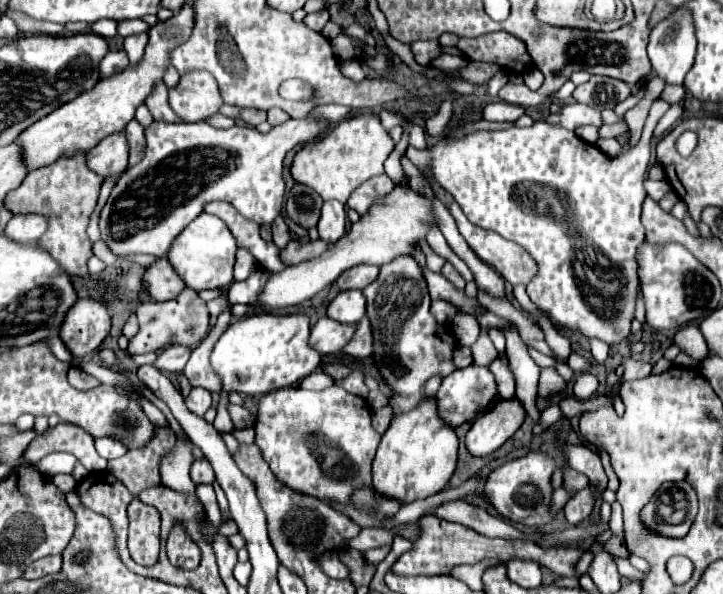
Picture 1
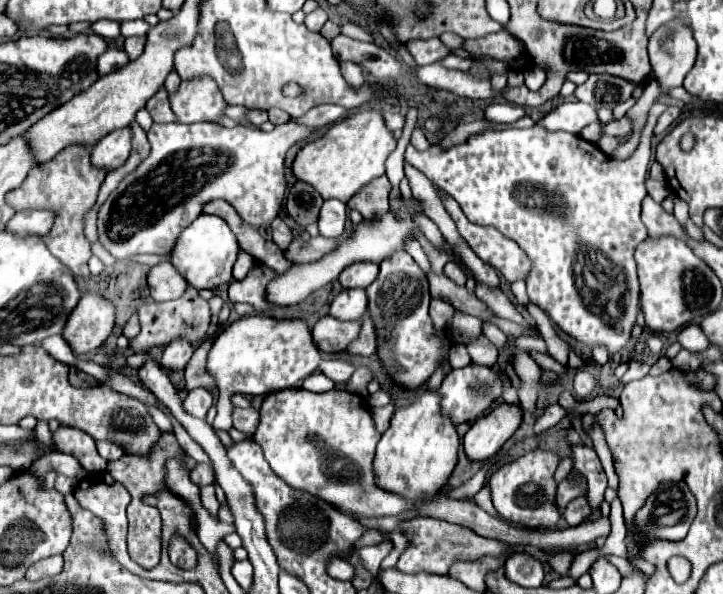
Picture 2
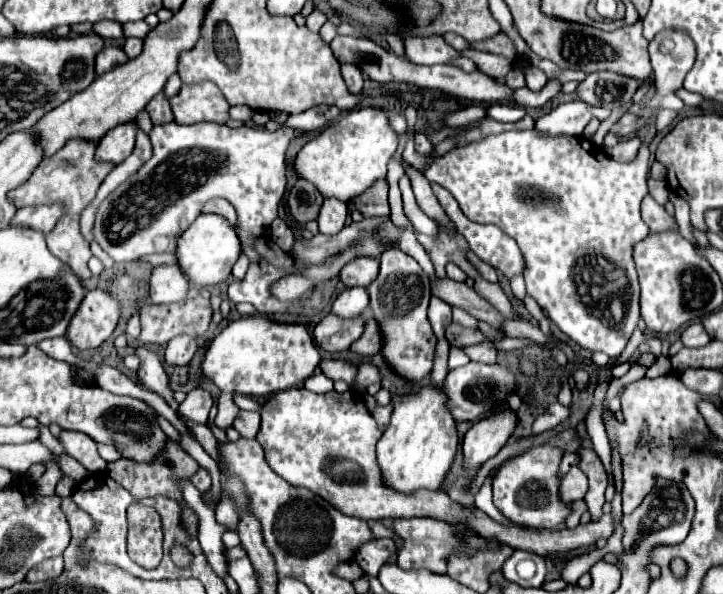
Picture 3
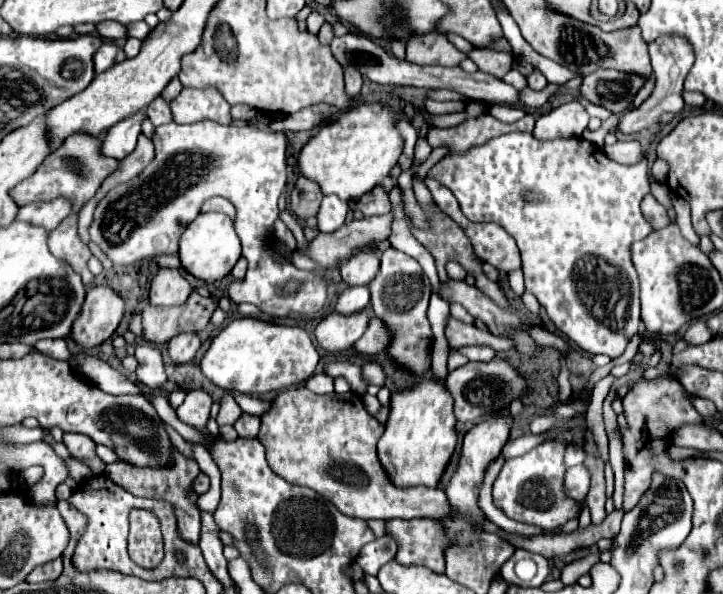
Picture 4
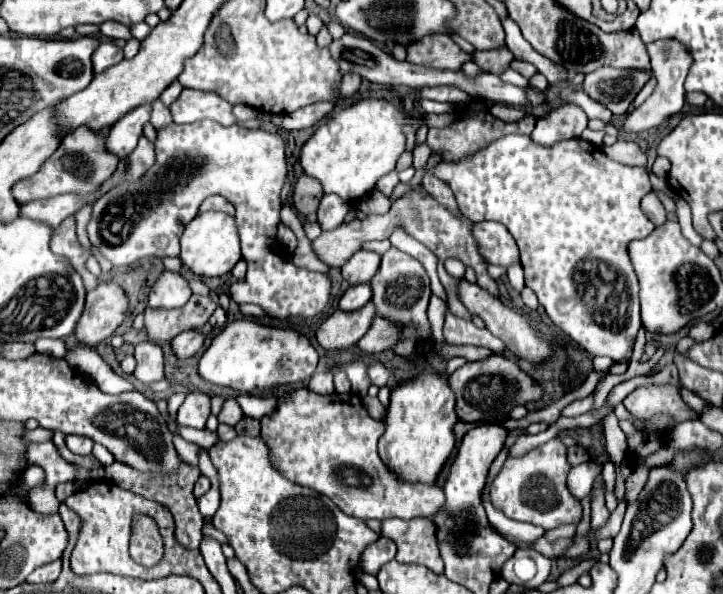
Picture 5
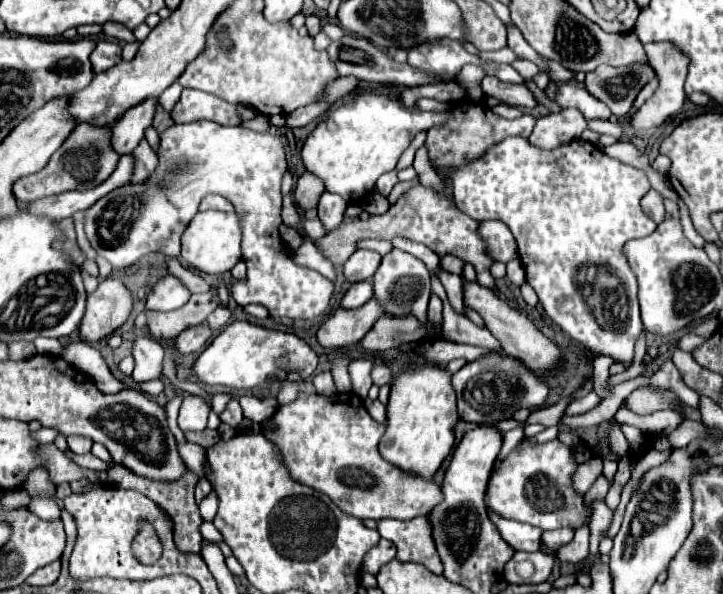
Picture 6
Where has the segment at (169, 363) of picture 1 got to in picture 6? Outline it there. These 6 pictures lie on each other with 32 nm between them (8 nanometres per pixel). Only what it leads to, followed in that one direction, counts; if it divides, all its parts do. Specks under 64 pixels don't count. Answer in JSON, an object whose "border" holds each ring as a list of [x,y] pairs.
{"border":[[[200,324],[196,328],[188,328],[184,330],[178,338],[174,348],[182,354],[190,354],[190,352],[198,352],[200,348],[204,348],[204,344],[208,342],[208,338],[212,336],[212,328],[206,324]]]}

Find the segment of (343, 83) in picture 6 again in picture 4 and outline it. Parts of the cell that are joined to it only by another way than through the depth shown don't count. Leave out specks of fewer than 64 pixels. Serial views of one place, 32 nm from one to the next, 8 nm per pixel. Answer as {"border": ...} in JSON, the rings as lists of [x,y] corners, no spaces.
{"border":[[[348,68],[348,70],[344,70],[344,88],[346,88],[346,94],[350,94],[350,96],[356,96],[356,94],[360,94],[360,88],[362,88],[362,78],[356,74],[356,70],[354,68]]]}

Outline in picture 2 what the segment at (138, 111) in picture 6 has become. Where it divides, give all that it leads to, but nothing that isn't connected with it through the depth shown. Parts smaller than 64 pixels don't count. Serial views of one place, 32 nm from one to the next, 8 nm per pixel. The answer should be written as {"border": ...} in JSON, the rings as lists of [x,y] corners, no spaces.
{"border":[[[130,126],[118,128],[104,136],[92,150],[92,164],[98,168],[114,170],[126,162],[132,150],[132,130]]]}

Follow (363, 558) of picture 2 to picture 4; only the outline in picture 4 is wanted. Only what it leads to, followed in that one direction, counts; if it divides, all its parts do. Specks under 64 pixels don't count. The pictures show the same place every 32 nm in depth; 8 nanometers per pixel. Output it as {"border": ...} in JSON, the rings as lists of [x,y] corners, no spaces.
{"border":[[[382,536],[372,540],[370,544],[366,544],[362,548],[362,552],[358,554],[358,564],[364,570],[364,574],[372,574],[376,576],[378,570],[390,562],[396,556],[396,542],[390,536]]]}

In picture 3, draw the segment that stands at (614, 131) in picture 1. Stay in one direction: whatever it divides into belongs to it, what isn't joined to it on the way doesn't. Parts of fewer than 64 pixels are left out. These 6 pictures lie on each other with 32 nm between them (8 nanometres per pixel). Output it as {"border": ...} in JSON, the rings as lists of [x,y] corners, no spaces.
{"border":[[[660,32],[648,46],[650,50],[650,60],[652,60],[652,68],[654,68],[654,84],[656,84],[656,94],[654,98],[642,108],[640,114],[630,114],[626,112],[614,126],[610,132],[614,134],[622,134],[622,136],[632,136],[632,132],[638,132],[640,128],[648,126],[652,116],[656,116],[660,110],[682,110],[684,102],[676,96],[676,92],[682,88],[682,82],[686,78],[686,74],[690,72],[692,64],[694,64],[694,42],[688,38],[688,34],[684,32]]]}

